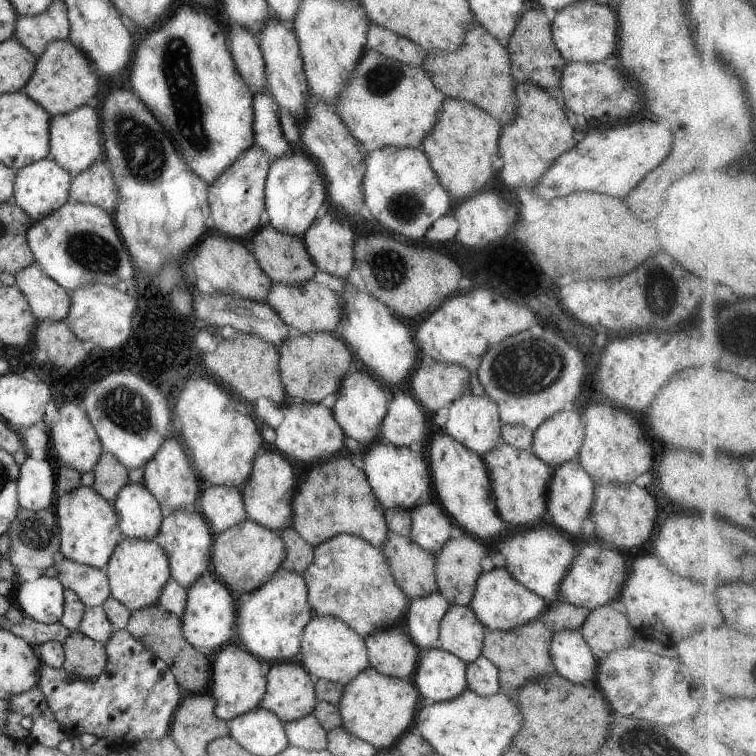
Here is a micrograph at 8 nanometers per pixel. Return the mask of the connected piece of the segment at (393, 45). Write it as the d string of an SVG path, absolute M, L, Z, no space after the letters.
M376 23L368 26L366 36L368 50L376 50L406 66L421 67L426 58L426 52L420 46Z

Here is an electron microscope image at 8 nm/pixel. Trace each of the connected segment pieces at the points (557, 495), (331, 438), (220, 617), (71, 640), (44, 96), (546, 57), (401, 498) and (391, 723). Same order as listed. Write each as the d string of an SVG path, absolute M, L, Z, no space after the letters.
M577 459L556 466L552 472L552 480L548 482L546 498L547 521L554 527L564 531L571 538L582 534L582 526L592 510L595 484L590 475L580 466Z
M303 401L295 406L280 407L280 410L284 414L284 420L276 428L276 438L271 448L283 454L292 463L314 465L346 453L344 431L336 422L330 408L322 402Z
M200 576L187 588L184 614L181 616L182 634L188 644L213 656L230 643L233 624L236 624L237 597L218 579Z
M78 631L63 642L65 661L63 669L78 679L88 680L104 672L108 662L104 643L96 642Z
M54 40L48 42L44 52L37 58L32 78L29 78L22 91L53 117L84 106L98 90L98 73L84 52L69 40Z
M533 8L526 10L520 16L512 36L504 43L510 55L512 78L516 83L528 82L544 90L558 87L561 71L568 62L560 56L552 40L551 14L548 11Z
M379 440L364 450L364 456L357 462L364 471L374 496L386 511L390 508L412 510L432 500L432 479L427 457L421 449L408 446L394 446Z
M368 666L343 687L344 694L337 704L343 727L351 736L365 740L379 751L392 748L402 735L410 731L416 712L422 704L412 680L384 676L372 666Z

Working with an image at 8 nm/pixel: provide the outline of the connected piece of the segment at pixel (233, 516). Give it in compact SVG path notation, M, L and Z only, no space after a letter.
M211 486L200 496L201 515L218 535L248 519L241 489L236 486Z

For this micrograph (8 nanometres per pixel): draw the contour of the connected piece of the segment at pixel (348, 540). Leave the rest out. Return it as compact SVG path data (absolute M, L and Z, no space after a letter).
M336 534L314 547L314 560L303 572L308 602L316 616L332 616L346 622L362 637L404 623L409 596L396 584L381 547L360 536Z

